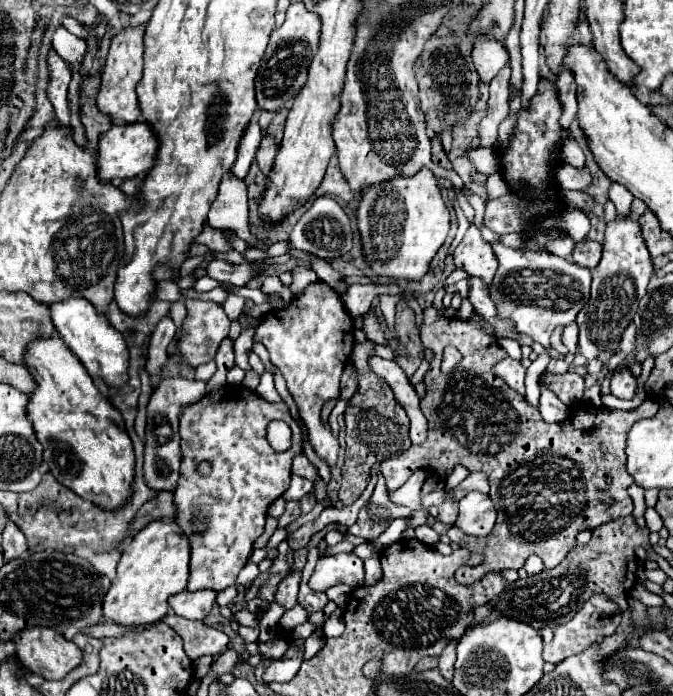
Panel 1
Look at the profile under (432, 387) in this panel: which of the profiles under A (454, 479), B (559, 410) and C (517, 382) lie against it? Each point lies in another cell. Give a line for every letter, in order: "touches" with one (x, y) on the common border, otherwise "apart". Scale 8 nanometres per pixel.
A: touches (455, 466)
B: touches (553, 422)
C: touches (503, 379)

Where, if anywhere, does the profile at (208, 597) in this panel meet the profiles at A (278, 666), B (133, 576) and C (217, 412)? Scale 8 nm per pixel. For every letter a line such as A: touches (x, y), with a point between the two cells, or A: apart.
A: apart
B: touches (171, 595)
C: touches (202, 588)

